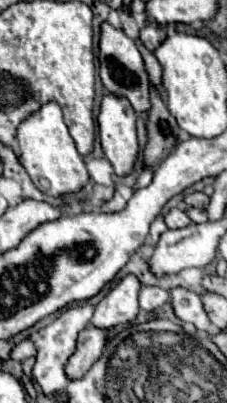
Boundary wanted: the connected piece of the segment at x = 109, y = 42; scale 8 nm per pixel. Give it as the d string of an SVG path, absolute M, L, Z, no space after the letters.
M104 22L98 58L100 58L100 78L102 78L106 92L118 98L126 98L138 114L148 112L150 110L150 80L144 68L142 54L138 46L134 44L134 40L130 40L122 30L116 30L108 22Z

